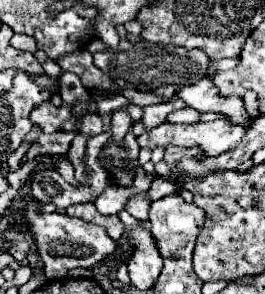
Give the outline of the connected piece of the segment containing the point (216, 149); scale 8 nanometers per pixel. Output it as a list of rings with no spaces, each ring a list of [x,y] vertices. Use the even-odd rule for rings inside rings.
[[[215,120],[215,122],[197,122],[197,124],[169,124],[163,122],[155,126],[153,130],[143,132],[137,142],[141,148],[153,150],[155,146],[199,146],[205,156],[219,156],[223,152],[233,150],[239,146],[239,142],[245,136],[245,128],[225,122],[225,120]]]

